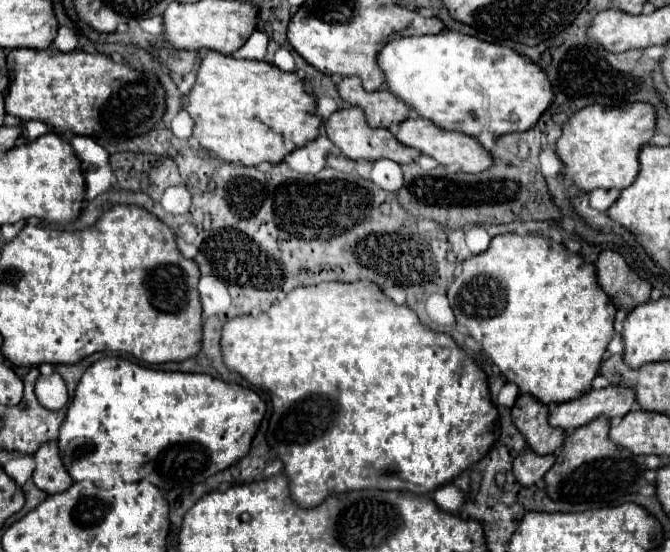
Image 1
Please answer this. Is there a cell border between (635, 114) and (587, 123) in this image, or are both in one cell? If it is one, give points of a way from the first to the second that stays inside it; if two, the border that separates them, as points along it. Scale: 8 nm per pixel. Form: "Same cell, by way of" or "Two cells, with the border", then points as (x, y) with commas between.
Same cell, by way of (610, 131)

